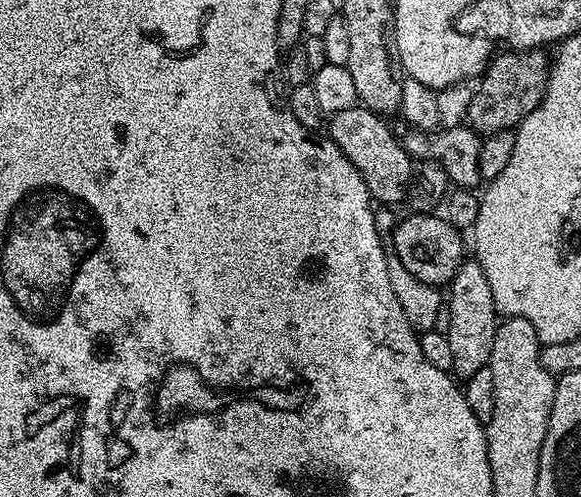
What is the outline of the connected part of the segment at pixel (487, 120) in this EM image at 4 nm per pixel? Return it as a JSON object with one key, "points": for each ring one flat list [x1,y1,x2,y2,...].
{"points":[[509,49,506,52,506,55,498,54,490,62,489,66,485,68,471,97,467,123,468,126,472,127,482,137,516,128,543,101,545,90,549,84,551,59,548,54,545,56,546,52,544,50,530,49,527,51,519,51]]}

